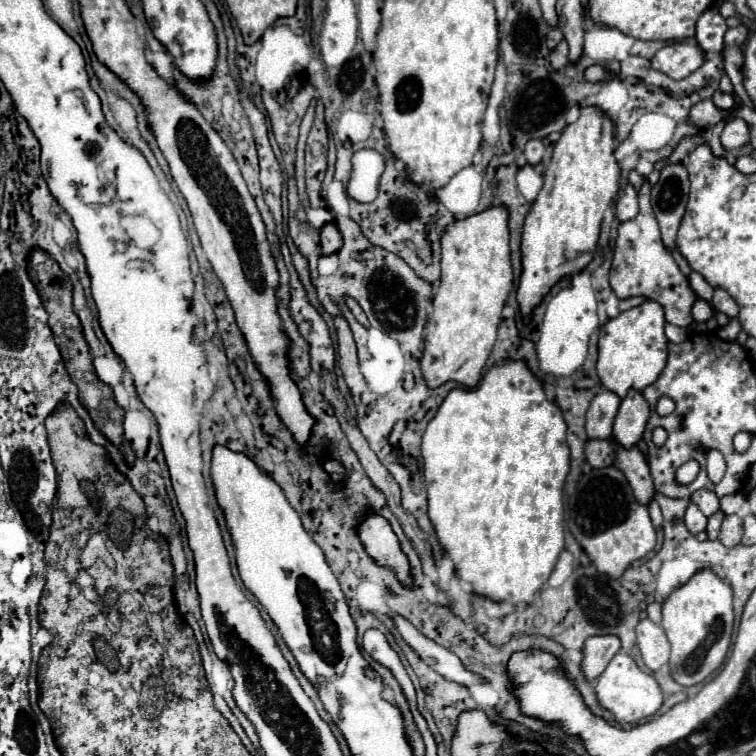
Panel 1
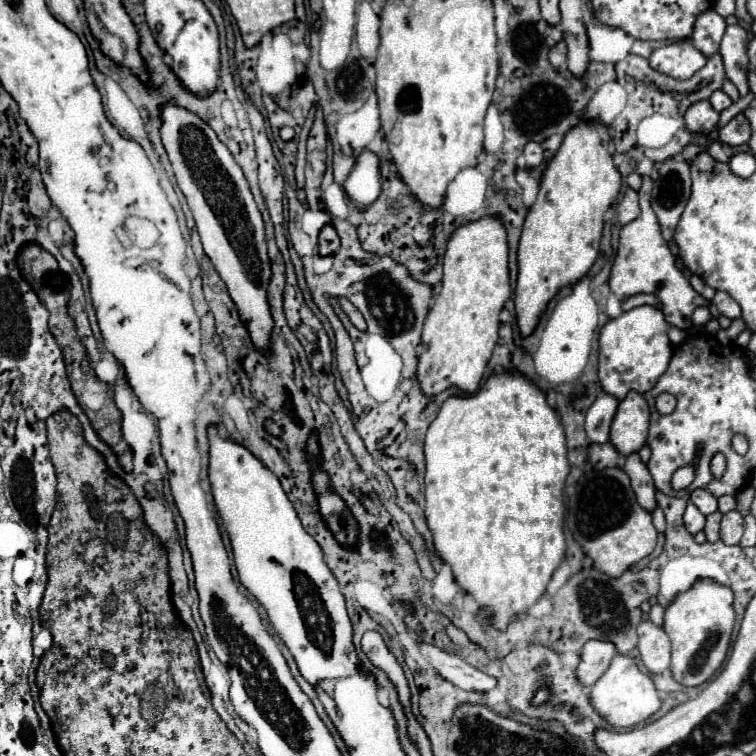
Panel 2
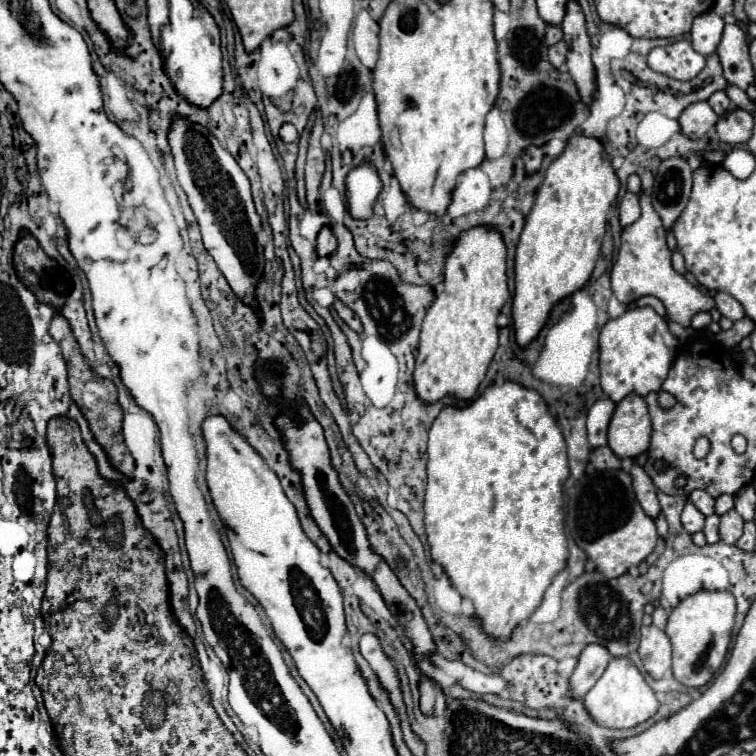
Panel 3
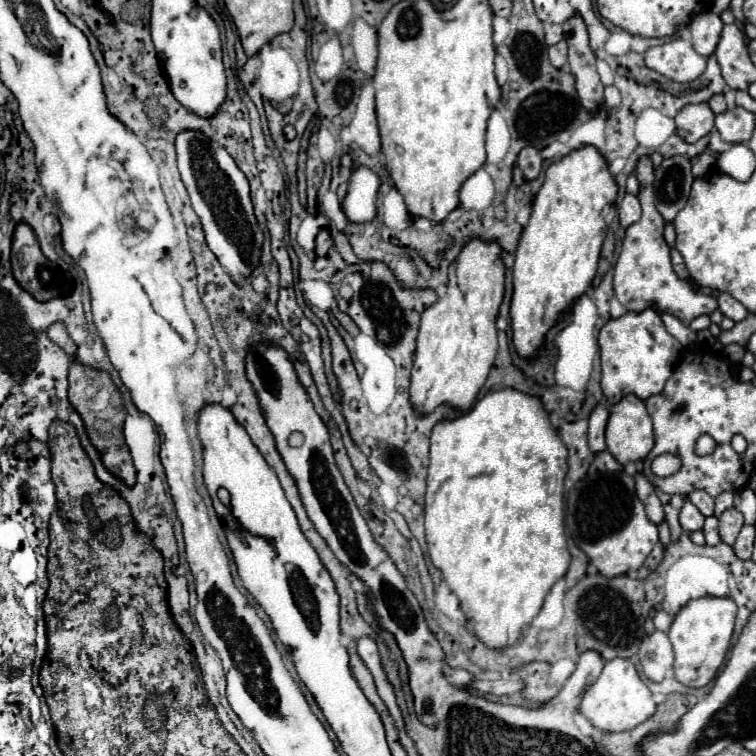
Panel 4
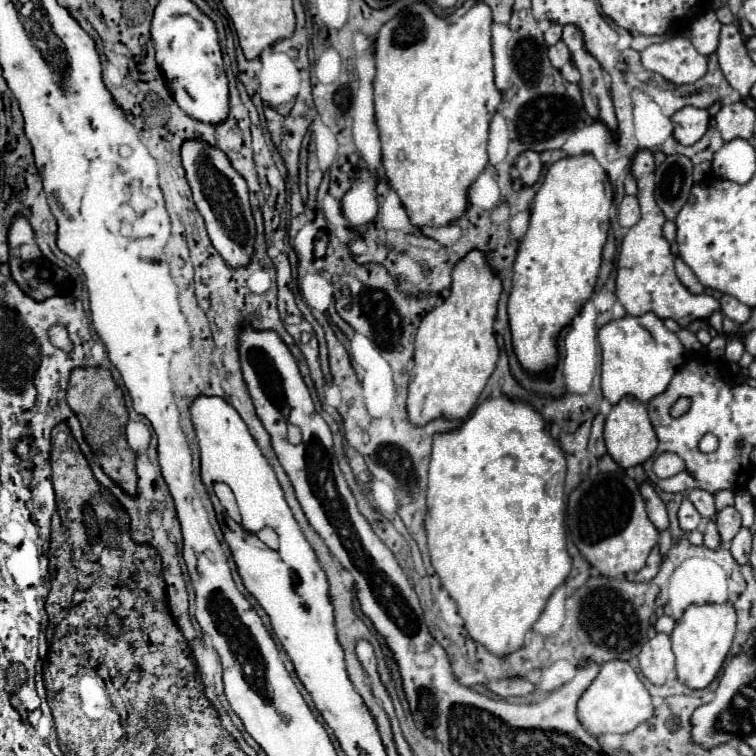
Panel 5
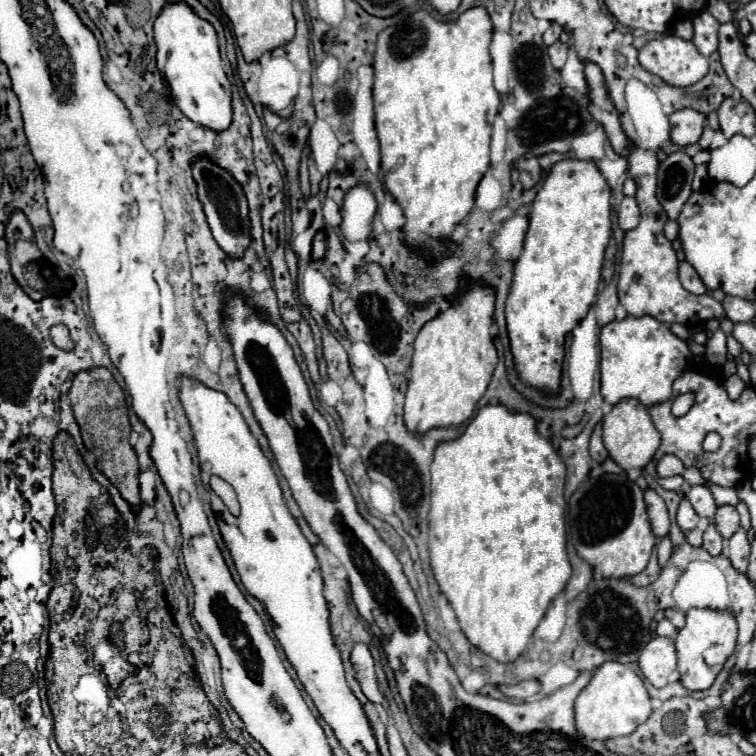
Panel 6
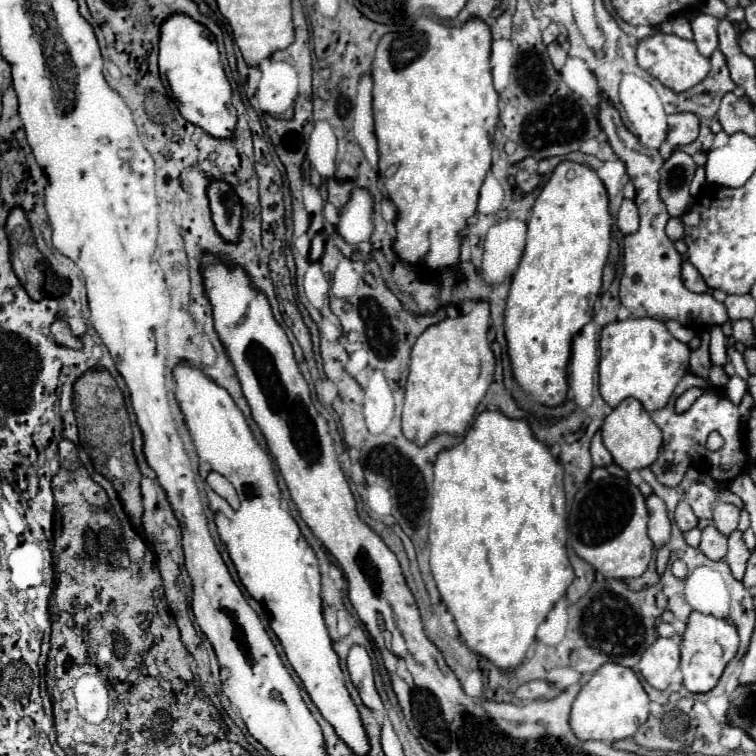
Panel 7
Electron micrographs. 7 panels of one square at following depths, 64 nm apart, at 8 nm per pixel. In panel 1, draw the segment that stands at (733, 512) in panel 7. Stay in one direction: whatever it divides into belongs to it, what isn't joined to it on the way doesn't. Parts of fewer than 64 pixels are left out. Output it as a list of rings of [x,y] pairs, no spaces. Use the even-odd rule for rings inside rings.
[[[732,514],[732,516],[726,516],[724,522],[722,522],[722,528],[720,528],[720,542],[728,548],[740,544],[742,540],[742,534],[744,534],[744,528],[742,528],[742,518]]]

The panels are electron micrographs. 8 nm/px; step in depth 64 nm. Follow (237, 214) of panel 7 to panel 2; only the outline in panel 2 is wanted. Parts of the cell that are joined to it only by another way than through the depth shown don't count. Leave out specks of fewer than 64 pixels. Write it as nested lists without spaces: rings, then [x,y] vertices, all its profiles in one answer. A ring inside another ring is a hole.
[[[164,104],[164,108],[160,108],[160,116],[160,138],[174,168],[176,182],[194,214],[204,252],[224,280],[228,294],[238,308],[238,316],[248,328],[252,344],[264,352],[272,342],[274,330],[274,318],[268,302],[272,270],[262,214],[252,198],[242,168],[220,142],[216,132],[194,112],[188,112],[178,104]]]

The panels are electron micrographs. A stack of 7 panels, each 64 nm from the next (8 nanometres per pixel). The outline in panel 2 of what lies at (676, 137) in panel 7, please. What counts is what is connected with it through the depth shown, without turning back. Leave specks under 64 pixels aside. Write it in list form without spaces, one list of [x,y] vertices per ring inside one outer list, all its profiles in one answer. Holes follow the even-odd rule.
[[[700,100],[700,104],[692,104],[692,108],[688,108],[688,112],[684,114],[684,120],[688,130],[698,134],[708,134],[716,128],[720,114],[712,108],[708,100]]]

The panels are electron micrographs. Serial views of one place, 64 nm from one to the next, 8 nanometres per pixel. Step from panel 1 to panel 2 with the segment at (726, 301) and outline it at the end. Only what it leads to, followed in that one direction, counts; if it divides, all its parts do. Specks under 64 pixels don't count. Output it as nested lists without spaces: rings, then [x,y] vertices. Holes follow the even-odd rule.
[[[718,290],[718,292],[716,292],[716,296],[714,296],[714,300],[712,300],[712,304],[714,304],[714,306],[716,306],[724,316],[728,316],[730,320],[740,318],[740,306],[738,306],[738,302],[736,302],[736,300],[732,300],[732,298],[730,298],[730,294],[728,294],[728,292]]]

